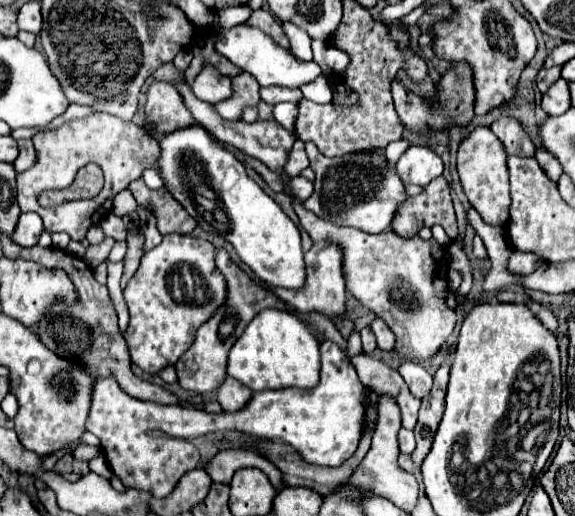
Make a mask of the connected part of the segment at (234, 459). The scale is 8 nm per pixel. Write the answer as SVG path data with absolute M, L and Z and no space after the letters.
M222 450L216 456L212 456L208 460L208 464L202 466L202 468L212 478L212 482L228 484L232 480L232 474L238 468L248 468L248 466L260 468L262 472L268 474L268 478L270 478L270 482L274 486L282 488L282 480L278 480L278 472L274 472L274 466L266 458L262 458L262 456L254 454L254 452L248 452L248 450L242 450L242 452L238 452L238 450Z

